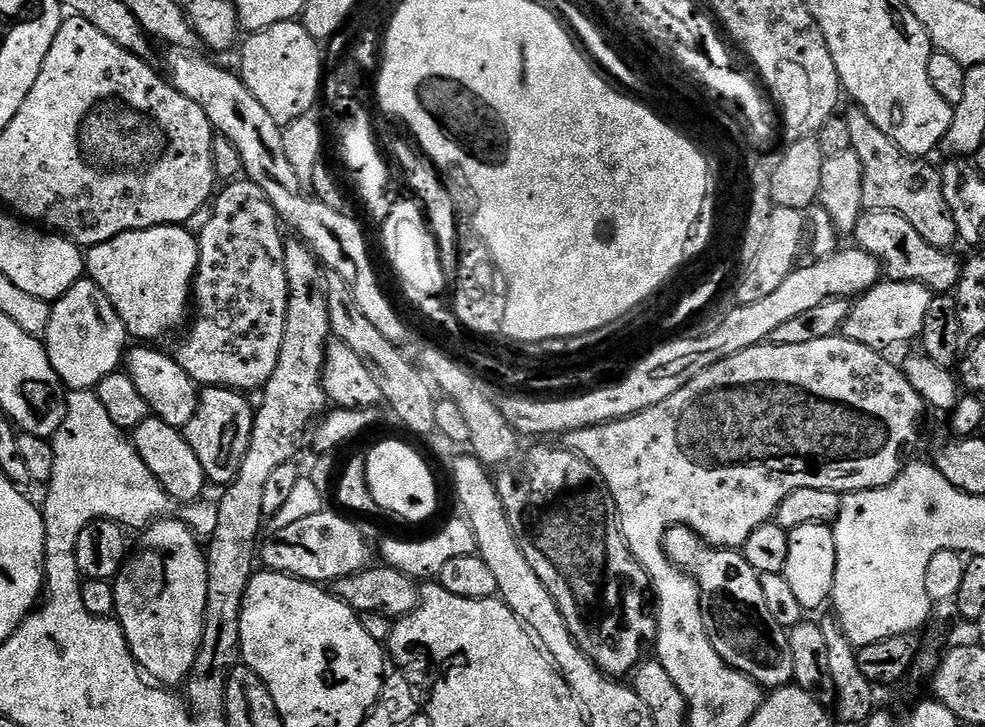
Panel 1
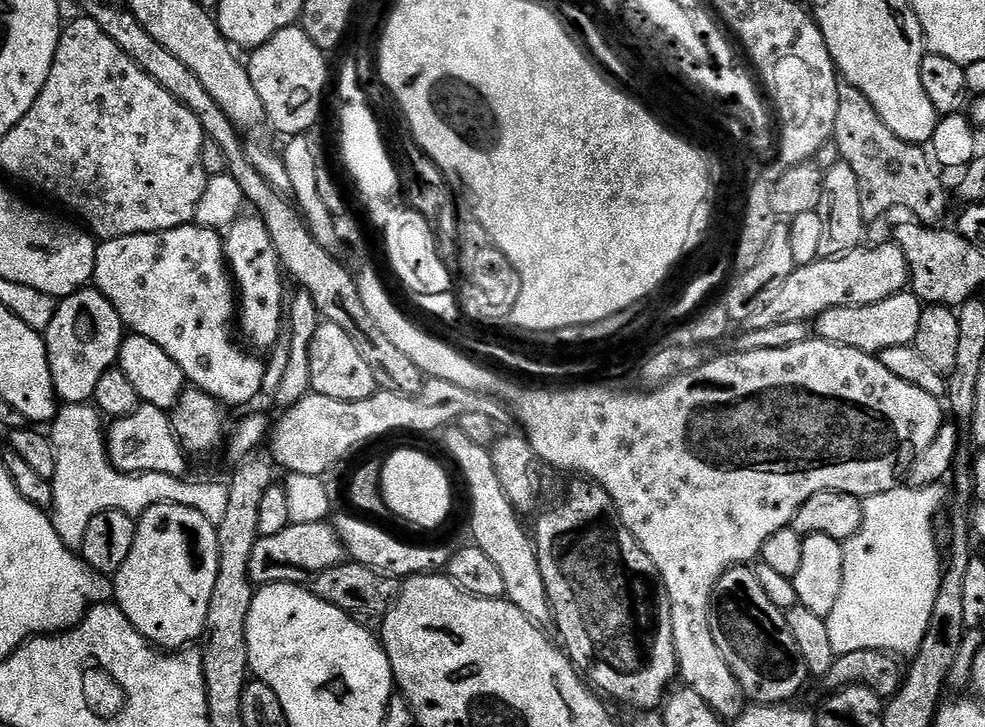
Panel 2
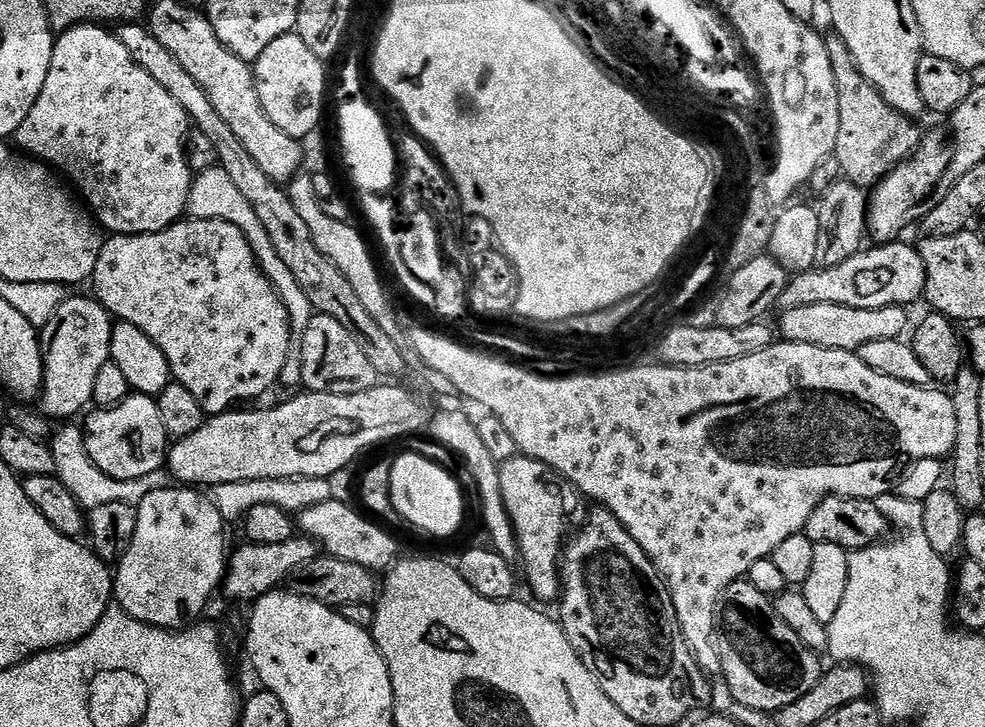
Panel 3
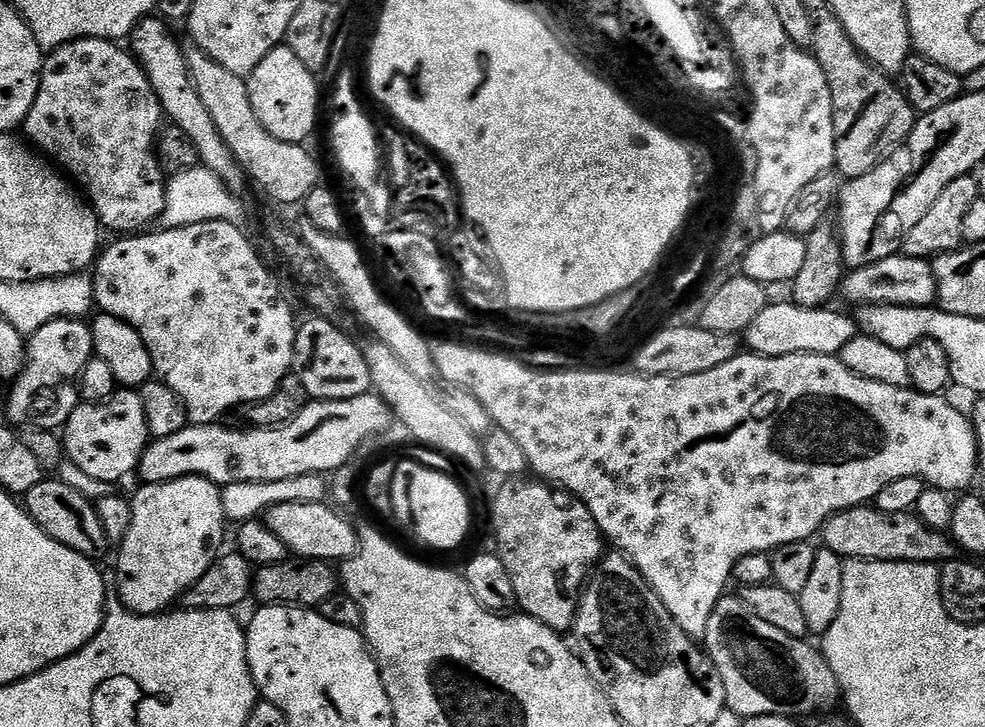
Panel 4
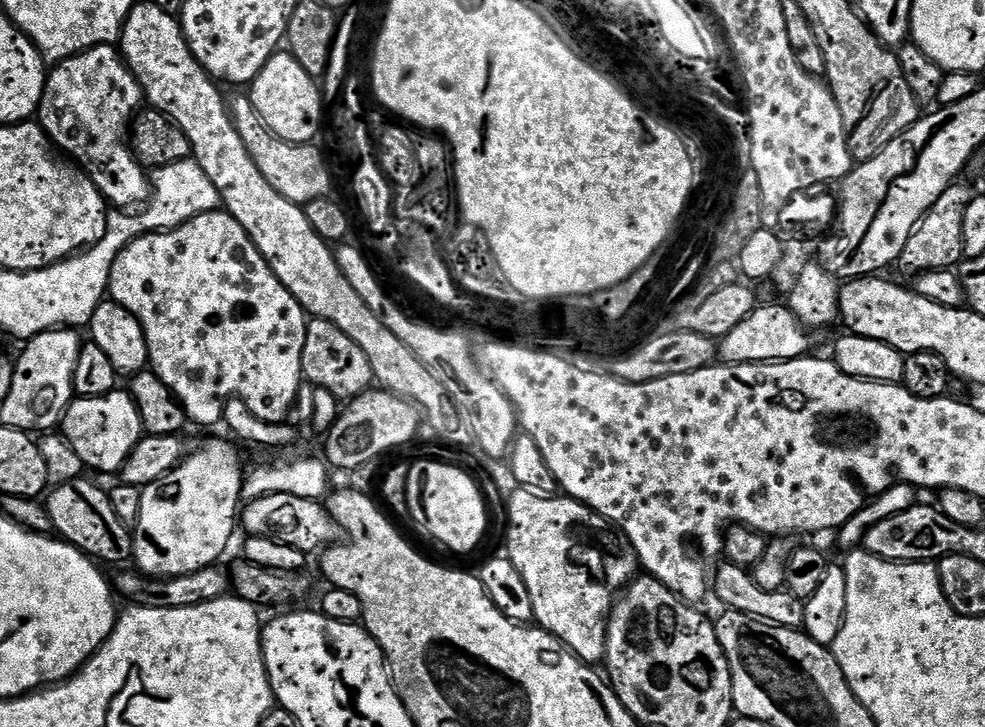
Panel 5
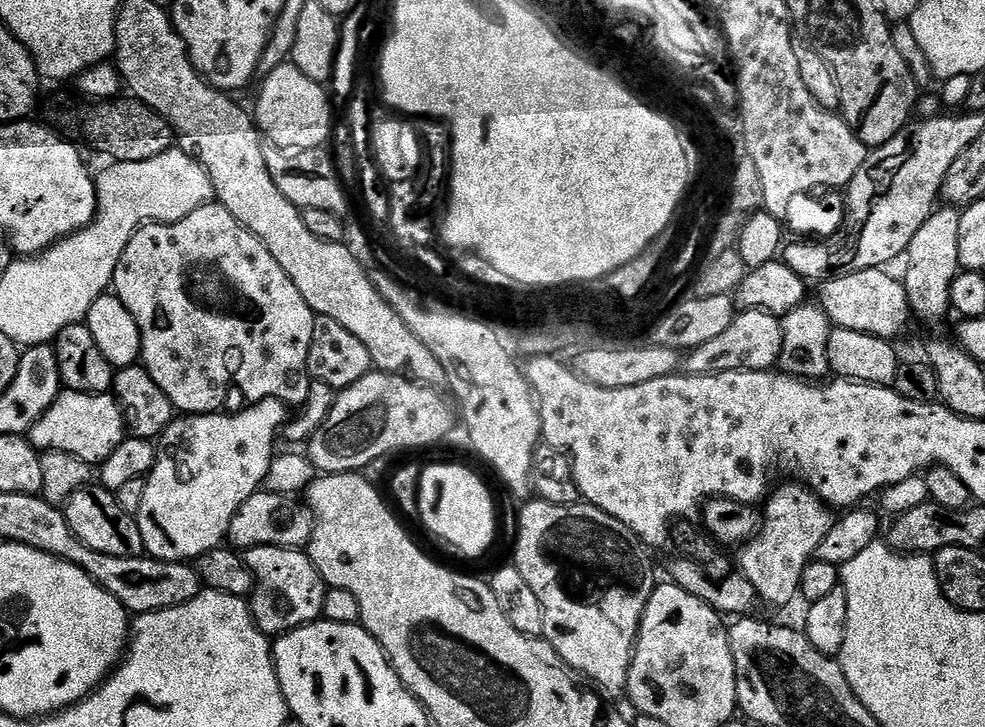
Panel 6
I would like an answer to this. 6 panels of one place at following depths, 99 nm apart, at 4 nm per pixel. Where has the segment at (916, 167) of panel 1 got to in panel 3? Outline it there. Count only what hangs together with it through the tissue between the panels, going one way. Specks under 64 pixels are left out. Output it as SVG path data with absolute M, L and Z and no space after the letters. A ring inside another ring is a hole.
M827 37L830 66L838 86L838 142L834 158L840 167L841 177L865 190L880 183L892 169L907 160L922 143L922 131L909 117L903 116L880 91L856 69L848 47L840 37Z

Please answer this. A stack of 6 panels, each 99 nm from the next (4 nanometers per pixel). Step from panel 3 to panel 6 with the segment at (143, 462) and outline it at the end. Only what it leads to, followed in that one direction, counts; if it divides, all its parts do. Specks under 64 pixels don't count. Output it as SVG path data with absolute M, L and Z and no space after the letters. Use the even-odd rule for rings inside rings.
M67 390L61 391L50 410L46 410L46 414L34 422L30 433L32 447L41 453L64 451L91 466L103 464L106 458L110 458L110 454L114 454L114 450L118 450L125 438L124 415L116 404L115 396L91 396Z

